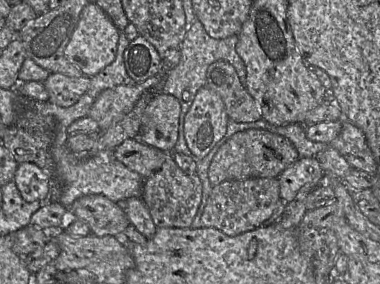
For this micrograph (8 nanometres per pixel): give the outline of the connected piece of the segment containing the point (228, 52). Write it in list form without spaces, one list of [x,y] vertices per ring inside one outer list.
[[[197,18],[188,27],[185,38],[180,46],[180,61],[172,70],[165,74],[165,77],[161,83],[161,93],[173,95],[177,98],[181,105],[181,113],[179,116],[179,134],[174,151],[191,155],[185,139],[184,119],[193,103],[197,91],[201,87],[205,86],[207,70],[213,62],[217,60],[225,60],[229,62],[234,66],[238,77],[245,86],[246,67],[244,61],[236,51],[237,43],[238,35],[232,35],[224,39],[215,39],[211,37],[205,30],[203,24]]]

